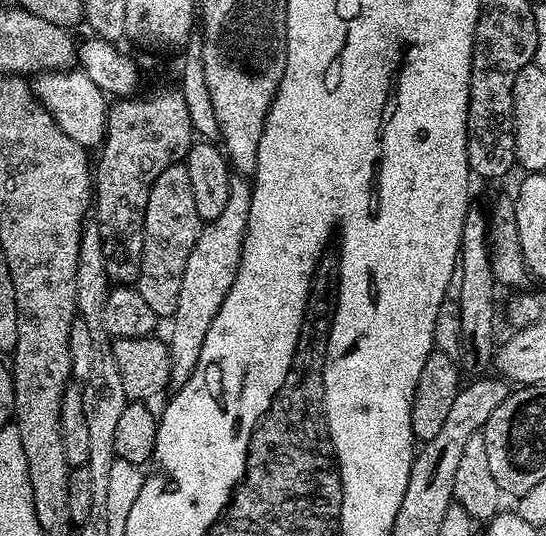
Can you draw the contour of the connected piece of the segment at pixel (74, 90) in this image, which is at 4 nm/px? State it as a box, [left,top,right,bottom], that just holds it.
[35,70,109,150]

